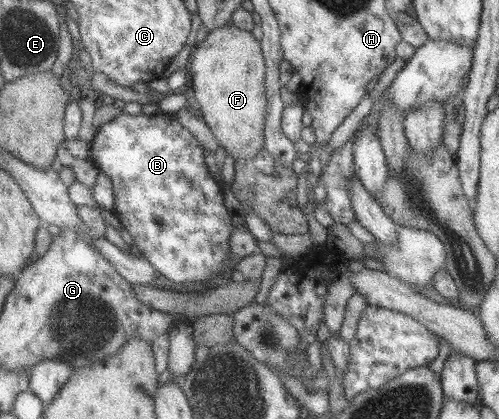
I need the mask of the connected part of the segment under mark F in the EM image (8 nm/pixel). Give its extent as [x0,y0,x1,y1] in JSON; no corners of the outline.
[188,25,266,160]

